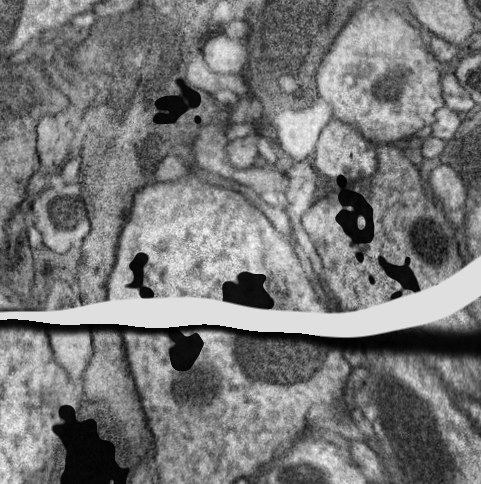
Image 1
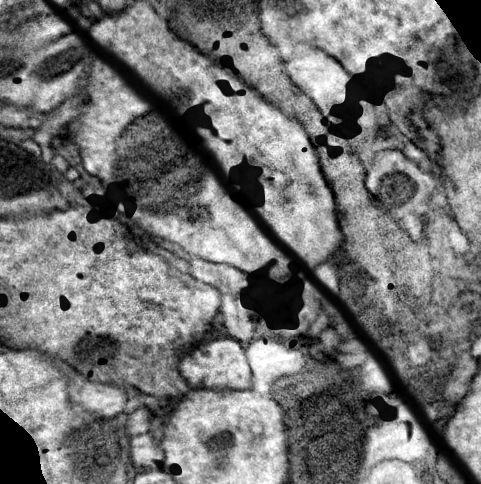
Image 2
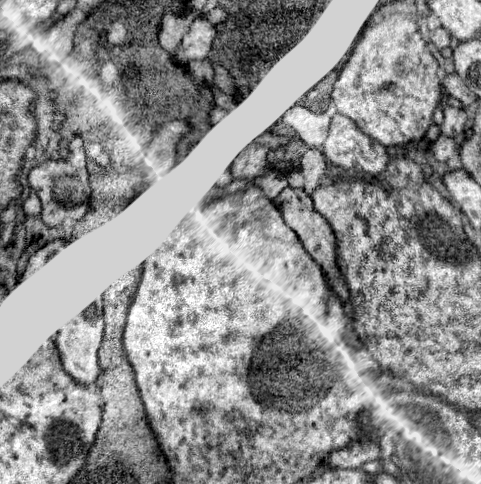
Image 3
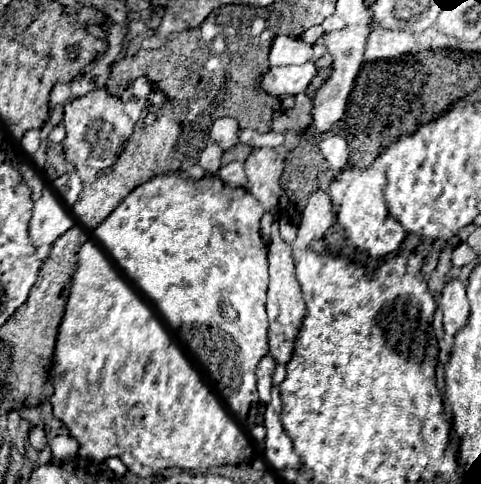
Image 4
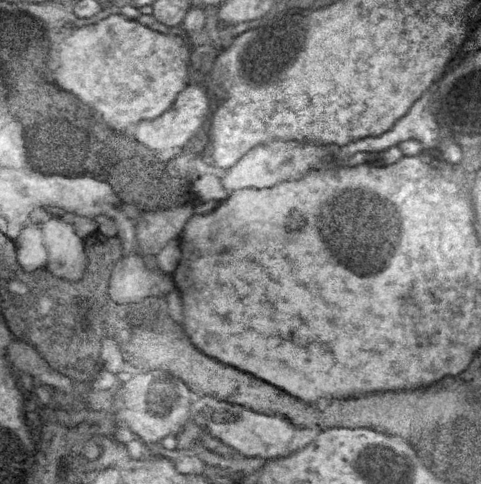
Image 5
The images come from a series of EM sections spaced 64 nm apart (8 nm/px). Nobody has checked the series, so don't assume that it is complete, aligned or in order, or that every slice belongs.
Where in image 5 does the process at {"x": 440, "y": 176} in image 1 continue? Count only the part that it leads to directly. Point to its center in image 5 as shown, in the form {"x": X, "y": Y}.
{"x": 249, "y": 4}

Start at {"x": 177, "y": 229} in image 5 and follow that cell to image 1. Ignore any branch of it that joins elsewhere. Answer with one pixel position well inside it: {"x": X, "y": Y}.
{"x": 244, "y": 153}

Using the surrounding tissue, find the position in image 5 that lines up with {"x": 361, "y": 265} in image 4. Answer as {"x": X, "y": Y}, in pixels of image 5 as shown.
{"x": 215, "y": 111}

